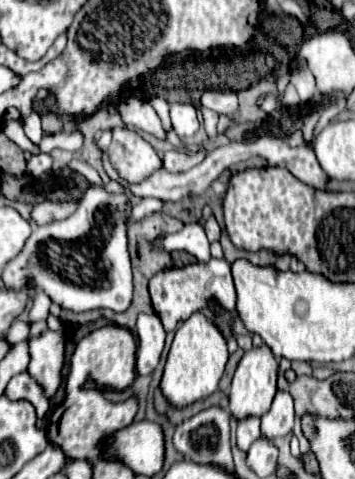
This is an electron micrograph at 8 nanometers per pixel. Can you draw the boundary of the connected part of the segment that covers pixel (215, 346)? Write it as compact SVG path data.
M193 313L175 331L175 339L171 343L163 377L159 383L163 397L173 407L187 407L187 403L207 399L217 389L217 383L225 371L227 359L229 359L227 341L219 333L219 329L205 315Z

